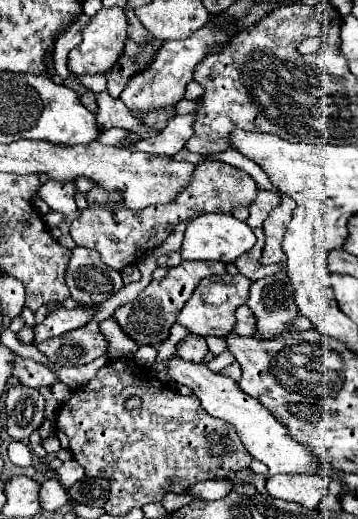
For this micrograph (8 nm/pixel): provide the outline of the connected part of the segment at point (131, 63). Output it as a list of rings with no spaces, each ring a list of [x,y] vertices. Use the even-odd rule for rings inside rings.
[[[131,37],[125,39],[125,49],[121,53],[121,59],[105,73],[107,77],[107,91],[111,97],[119,97],[121,91],[127,87],[129,79],[133,75],[139,75],[153,63],[157,51],[163,47],[161,41],[151,39],[147,43],[135,43]]]

